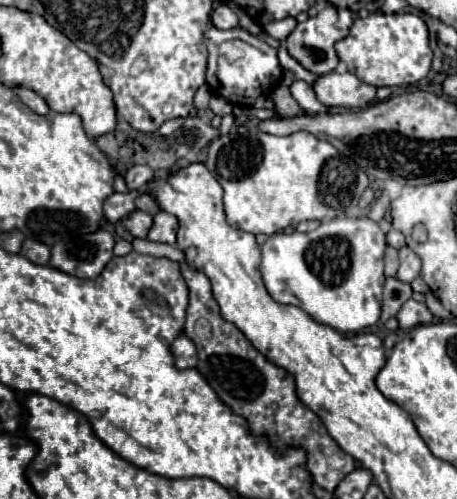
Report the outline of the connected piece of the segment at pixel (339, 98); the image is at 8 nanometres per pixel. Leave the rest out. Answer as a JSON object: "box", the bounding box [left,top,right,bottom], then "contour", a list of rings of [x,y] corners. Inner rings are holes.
{"box":[314,73,376,109],"contour":[[[328,73],[314,83],[314,91],[320,103],[326,107],[362,109],[376,99],[376,87],[362,83],[352,73]]]}

